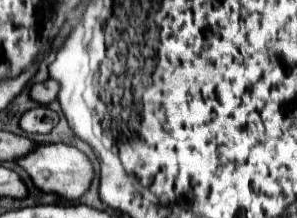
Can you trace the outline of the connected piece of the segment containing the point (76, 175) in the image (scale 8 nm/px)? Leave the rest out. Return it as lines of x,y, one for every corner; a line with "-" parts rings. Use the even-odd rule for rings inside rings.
50,143
50,145
42,145
36,151
28,153
24,159
18,161
18,165
22,165
28,175
32,177
32,181
38,185
38,189
48,191
48,193
58,193
64,199
78,199
82,197
94,179
94,165
92,161
76,147
66,145
66,143

